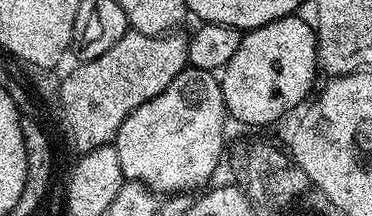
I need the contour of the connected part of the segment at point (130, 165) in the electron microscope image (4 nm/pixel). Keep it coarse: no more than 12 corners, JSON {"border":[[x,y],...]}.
{"border":[[183,68],[122,122],[125,180],[207,185],[226,152],[217,73]]}

